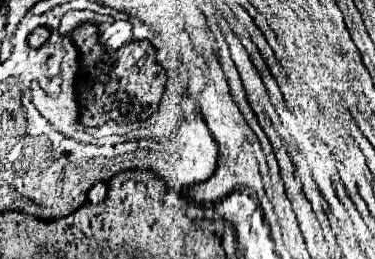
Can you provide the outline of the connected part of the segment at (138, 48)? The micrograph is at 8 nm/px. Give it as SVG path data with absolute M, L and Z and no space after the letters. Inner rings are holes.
M82 23L76 27L72 41L80 51L76 93L80 101L80 121L84 125L100 127L110 119L116 123L136 123L148 119L158 109L168 77L166 71L156 63L156 49L150 41L130 41L124 45L124 49L108 51L100 45L100 29L94 23ZM142 57L146 57L146 63L138 67Z

